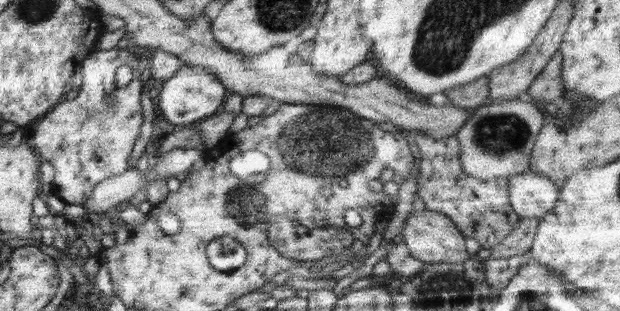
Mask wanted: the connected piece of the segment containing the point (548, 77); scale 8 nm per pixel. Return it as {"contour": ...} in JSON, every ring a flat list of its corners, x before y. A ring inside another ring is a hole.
{"contour":[[556,53,527,88,534,100,555,102,563,94,565,86,561,77,562,61,562,55]]}

